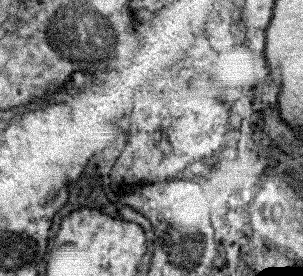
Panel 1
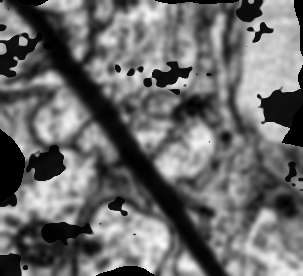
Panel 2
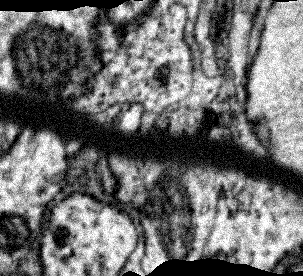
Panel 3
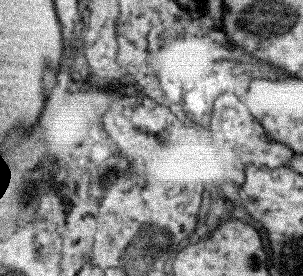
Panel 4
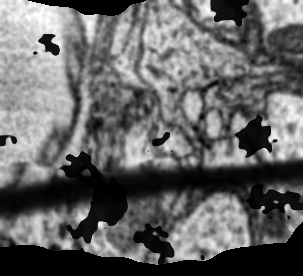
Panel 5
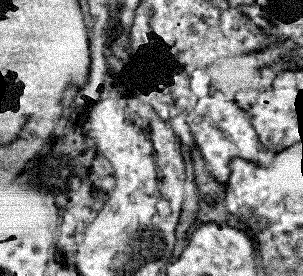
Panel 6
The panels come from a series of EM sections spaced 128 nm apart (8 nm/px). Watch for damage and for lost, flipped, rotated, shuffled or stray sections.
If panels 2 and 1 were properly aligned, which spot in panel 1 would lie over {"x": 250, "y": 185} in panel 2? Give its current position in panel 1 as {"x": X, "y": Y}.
{"x": 257, "y": 161}

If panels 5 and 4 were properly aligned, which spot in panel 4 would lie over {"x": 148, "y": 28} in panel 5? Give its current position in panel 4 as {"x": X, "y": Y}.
{"x": 132, "y": 6}

